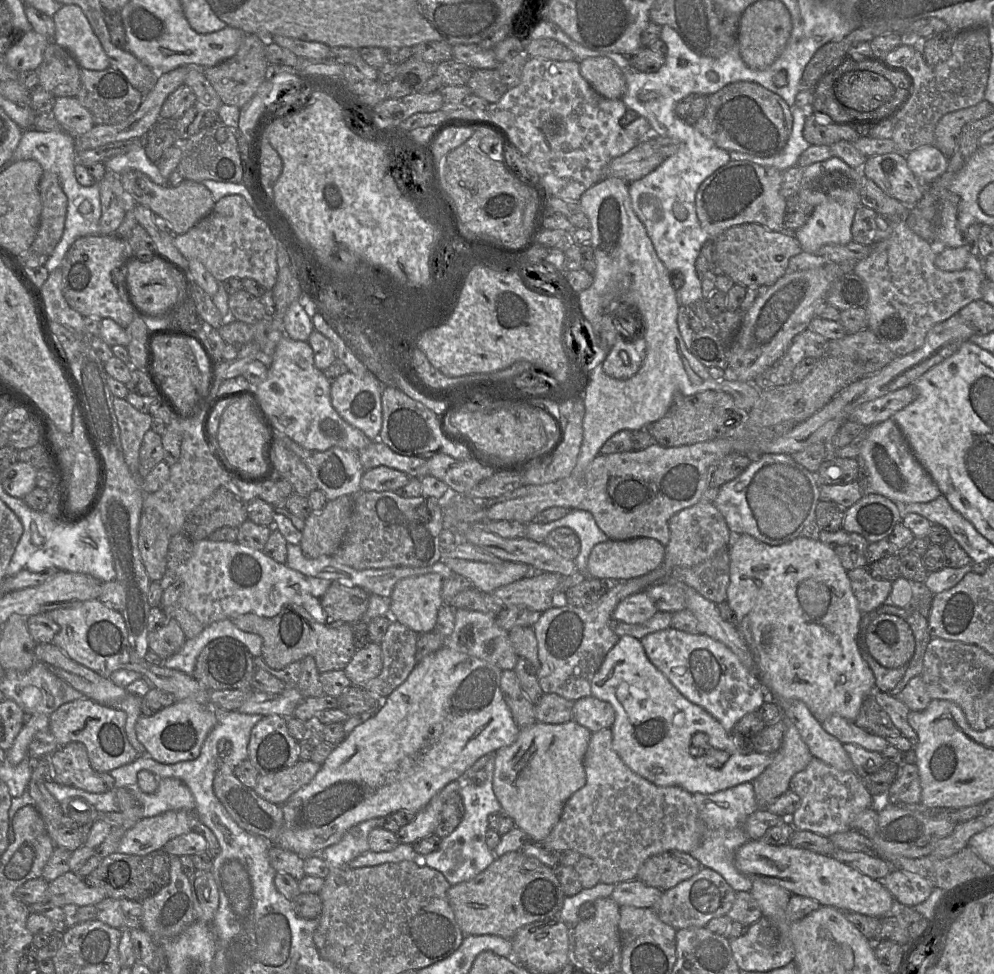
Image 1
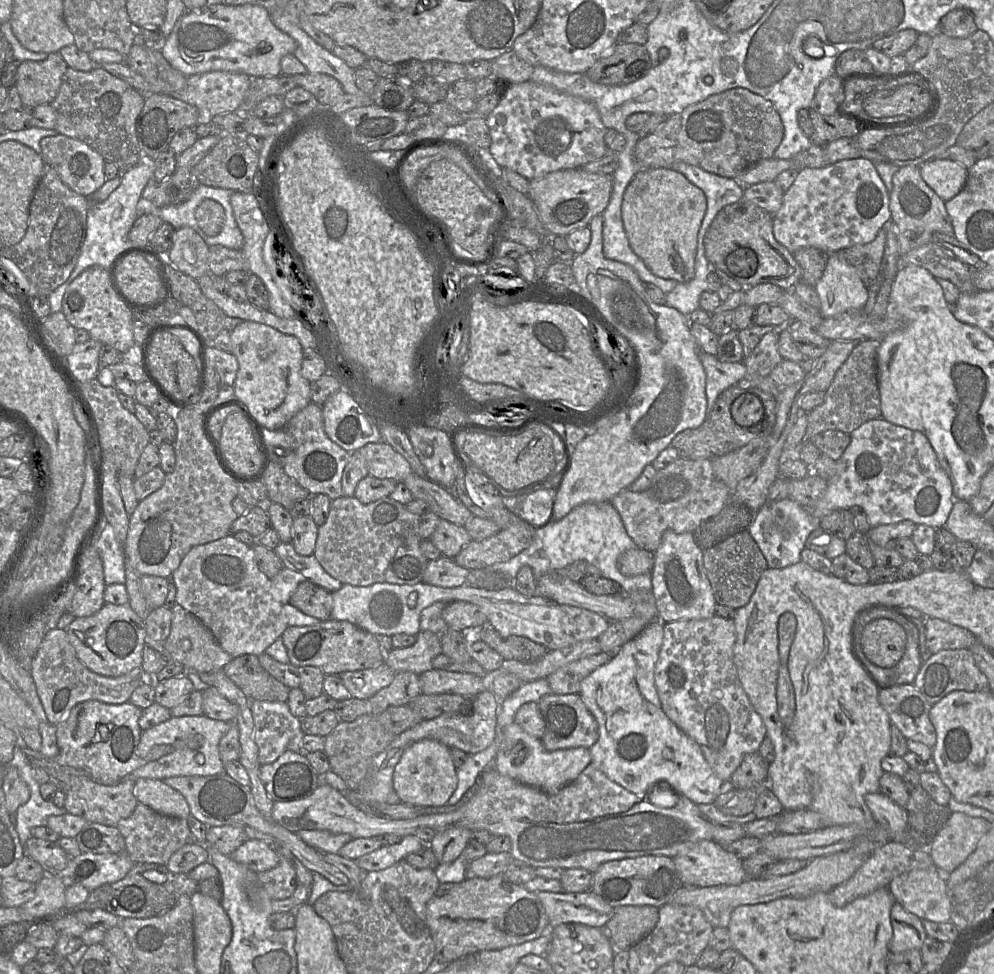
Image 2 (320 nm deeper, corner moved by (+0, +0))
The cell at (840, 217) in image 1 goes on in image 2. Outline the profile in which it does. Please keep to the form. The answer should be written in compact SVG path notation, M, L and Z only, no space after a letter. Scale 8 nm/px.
M829 253L822 277L814 286L824 319L846 312L863 311L868 288L856 269L837 253Z

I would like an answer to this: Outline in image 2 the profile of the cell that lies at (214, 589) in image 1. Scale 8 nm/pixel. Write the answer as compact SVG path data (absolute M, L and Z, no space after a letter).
M233 534L192 547L170 581L176 586L175 602L197 617L232 658L263 654L287 628L271 579L259 570L252 548Z

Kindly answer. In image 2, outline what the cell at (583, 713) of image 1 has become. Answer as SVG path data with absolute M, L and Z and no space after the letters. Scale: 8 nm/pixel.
M552 694L543 696L538 702L539 710L545 721L545 731L541 737L548 751L585 747L590 748L599 738L598 723L585 706L580 694Z

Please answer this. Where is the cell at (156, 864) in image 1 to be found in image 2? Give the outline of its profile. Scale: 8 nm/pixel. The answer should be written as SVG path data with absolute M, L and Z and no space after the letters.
M136 863L121 880L103 884L90 891L87 900L76 906L75 910L101 909L122 919L147 919L165 914L182 895L192 896L197 891L198 882L188 874L173 873L161 864Z

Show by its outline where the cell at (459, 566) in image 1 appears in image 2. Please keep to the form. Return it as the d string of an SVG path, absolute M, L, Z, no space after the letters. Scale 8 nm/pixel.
M441 556L437 560L428 561L423 576L423 583L443 587L459 587L467 583L469 570L459 566L453 558Z

